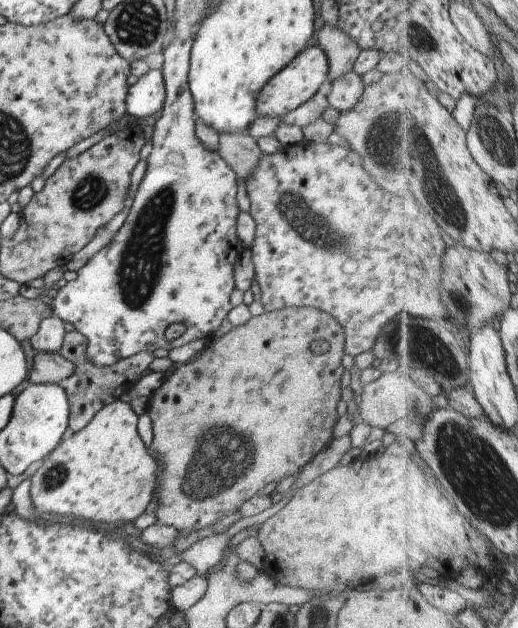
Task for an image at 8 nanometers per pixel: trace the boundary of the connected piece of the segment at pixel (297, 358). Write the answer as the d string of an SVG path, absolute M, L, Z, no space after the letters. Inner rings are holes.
M310 306L283 307L251 317L244 325L232 328L220 339L206 348L200 357L182 367L192 367L192 371L174 371L174 375L164 375L162 385L148 397L145 413L151 421L152 440L150 455L154 454L162 461L164 471L160 477L160 506L155 513L158 523L172 526L178 533L188 533L212 525L224 515L230 515L239 508L238 505L256 495L262 487L270 482L278 482L287 475L297 473L305 463L310 461L334 439L333 427L339 416L336 414L336 403L340 400L340 376L343 368L340 359L343 353L343 329L340 324L325 311Z

